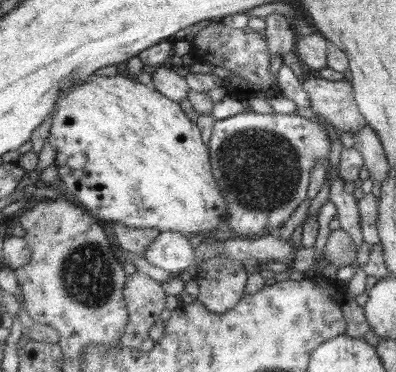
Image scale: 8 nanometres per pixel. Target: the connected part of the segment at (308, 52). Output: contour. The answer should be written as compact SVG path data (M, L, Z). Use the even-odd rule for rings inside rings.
M319 32L310 35L297 34L293 50L308 69L319 70L328 65L327 48L329 44L327 38Z

